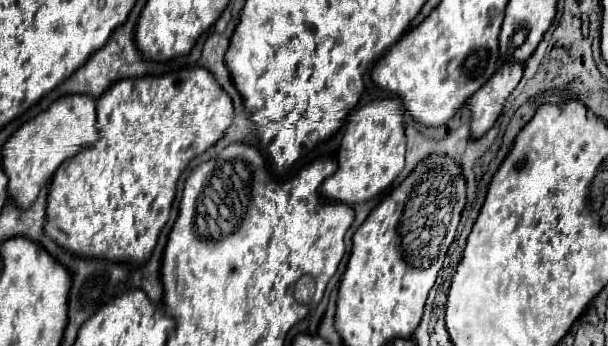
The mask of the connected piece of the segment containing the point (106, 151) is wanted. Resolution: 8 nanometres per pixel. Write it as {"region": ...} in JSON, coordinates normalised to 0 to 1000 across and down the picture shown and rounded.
{"region":[[[319,191],[286,214],[194,231],[161,283],[158,329],[161,410],[102,468],[82,526],[76,676],[95,711],[138,746],[171,746],[184,757],[224,746],[224,757],[234,763],[253,723],[260,676],[276,642],[296,503],[316,457],[336,445],[378,370],[385,335],[382,289],[365,266],[342,197]]]}

